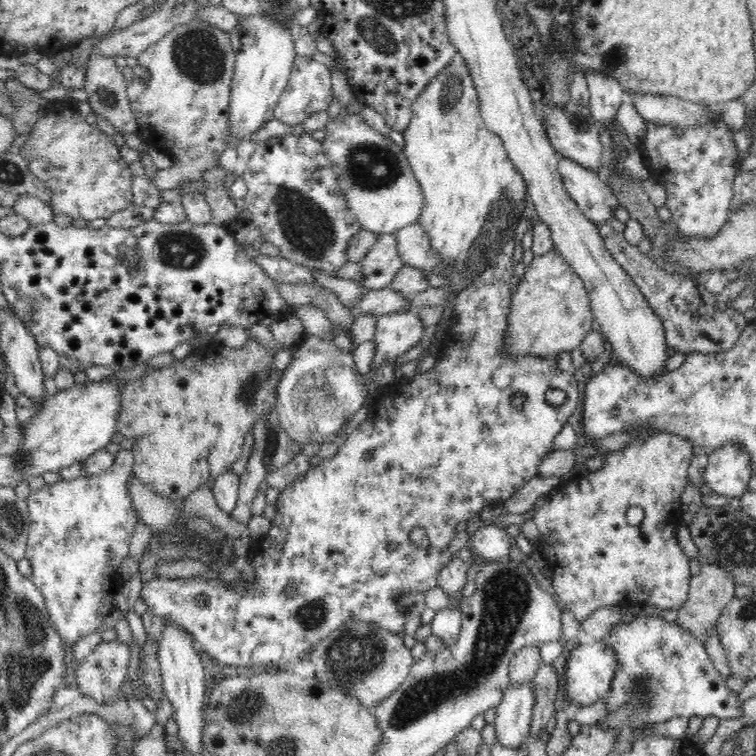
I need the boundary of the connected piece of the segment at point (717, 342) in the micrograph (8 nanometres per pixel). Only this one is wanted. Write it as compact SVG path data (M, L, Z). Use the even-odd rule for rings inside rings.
M600 224L598 230L616 263L631 276L648 304L662 319L668 347L675 352L688 353L695 350L708 354L728 352L736 344L750 322L732 307L731 302L725 309L720 309L716 305L716 295L703 287L696 278L686 277L658 266L648 255L642 254L637 246L626 241L623 233L614 231L608 224Z

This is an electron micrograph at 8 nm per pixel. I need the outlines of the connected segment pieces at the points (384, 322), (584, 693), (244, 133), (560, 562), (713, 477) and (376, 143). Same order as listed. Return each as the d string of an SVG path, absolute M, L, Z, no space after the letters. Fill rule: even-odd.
M416 311L380 315L376 322L375 355L370 371L406 353L415 353L424 336L424 325Z
M604 640L593 645L579 645L570 652L565 673L565 688L569 702L577 702L580 706L589 706L597 700L603 700L614 680L614 672L618 668L618 653L606 645Z
M266 14L241 18L236 30L230 33L235 53L235 69L230 84L231 137L236 146L258 132L266 122L274 119L274 112L284 88L294 69L297 51L295 31L279 24Z
M648 432L633 435L632 440L625 447L618 451L613 451L605 456L606 461L600 470L590 473L581 483L570 483L564 486L564 490L554 491L547 497L547 502L532 517L536 522L539 539L535 547L541 553L541 556L547 561L547 564L553 570L553 589L559 596L563 608L574 613L575 618L584 622L590 618L599 608L617 608L620 605L635 606L637 604L647 604L657 607L661 610L680 611L688 601L690 586L690 557L688 557L682 548L678 545L676 538L678 528L683 524L681 508L681 497L686 486L689 485L688 468L690 468L694 456L694 443L680 435L674 435L669 432ZM630 507L640 507L644 511L644 521L639 526L630 526L626 520L626 513Z
M725 444L709 454L709 464L706 466L703 478L704 484L710 487L711 494L740 498L749 488L752 464L753 459L742 445Z
M342 108L338 119L331 119L326 126L325 139L322 141L322 151L329 160L329 168L336 173L338 185L342 187L348 209L358 219L360 227L378 234L395 234L404 226L418 221L422 214L424 198L422 187L410 168L405 150L396 145L388 136L381 135L366 124L361 114L349 114Z

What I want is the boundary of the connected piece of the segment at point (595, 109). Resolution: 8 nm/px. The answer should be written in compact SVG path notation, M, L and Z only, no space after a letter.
M588 71L586 73L589 86L589 110L596 124L610 125L616 121L619 106L626 100L626 92L623 85L613 76L600 71Z

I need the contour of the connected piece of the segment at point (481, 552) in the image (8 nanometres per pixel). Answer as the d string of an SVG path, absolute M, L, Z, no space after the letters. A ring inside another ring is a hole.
M490 525L478 529L469 540L469 544L472 546L473 554L486 561L503 560L508 557L512 539L505 528Z

